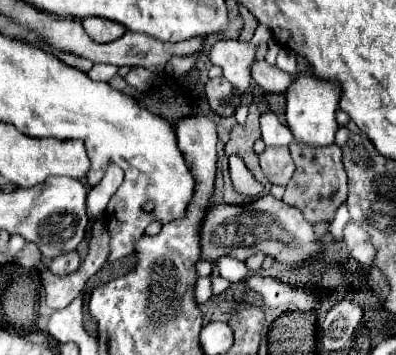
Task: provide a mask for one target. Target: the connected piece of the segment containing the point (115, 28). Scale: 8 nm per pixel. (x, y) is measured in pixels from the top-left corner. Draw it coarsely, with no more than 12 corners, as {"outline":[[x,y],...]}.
{"outline":[[89,17],[85,31],[97,43],[111,43],[125,33],[125,27]]}

